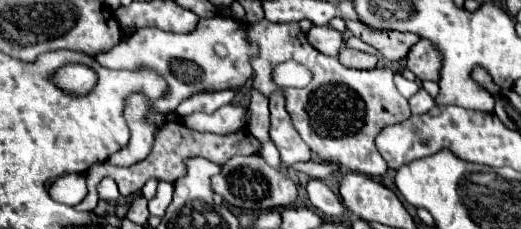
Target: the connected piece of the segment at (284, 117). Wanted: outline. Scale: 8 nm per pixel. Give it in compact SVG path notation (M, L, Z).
M274 92L270 96L270 138L280 150L282 162L288 166L296 162L308 162L312 156L308 144L304 144L304 140L292 126L290 116L284 110L284 98L280 92Z

